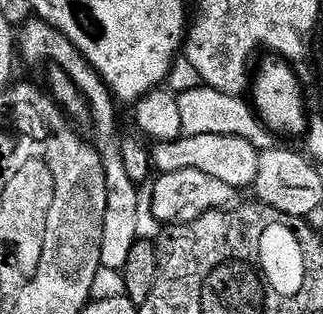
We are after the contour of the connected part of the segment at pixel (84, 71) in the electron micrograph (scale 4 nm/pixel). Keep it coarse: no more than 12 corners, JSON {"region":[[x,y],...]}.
{"region":[[30,20],[20,54],[51,62],[86,99],[108,184],[102,265],[123,271],[139,240],[139,189],[115,148],[110,89],[58,30]]}

